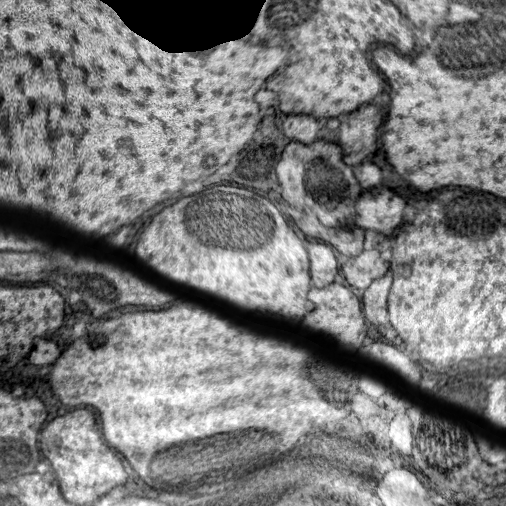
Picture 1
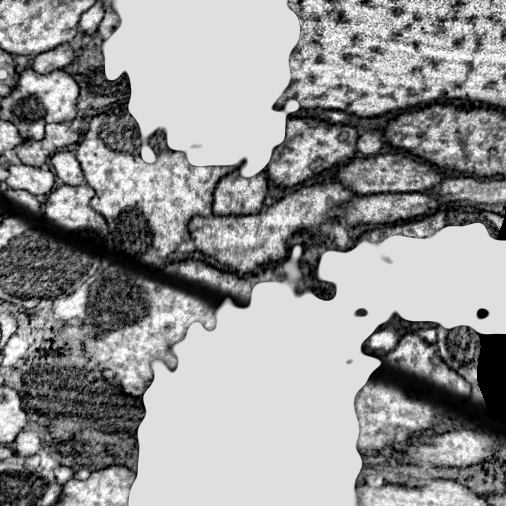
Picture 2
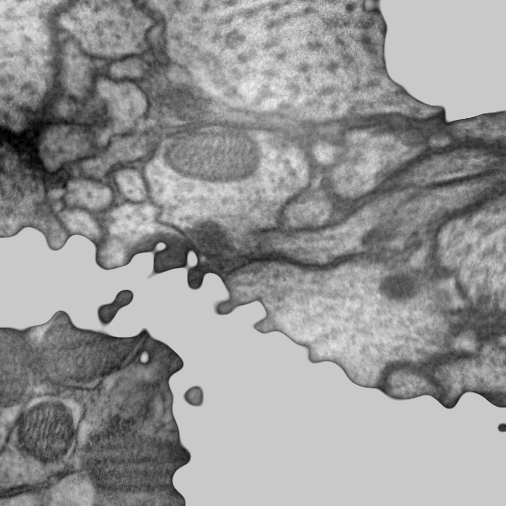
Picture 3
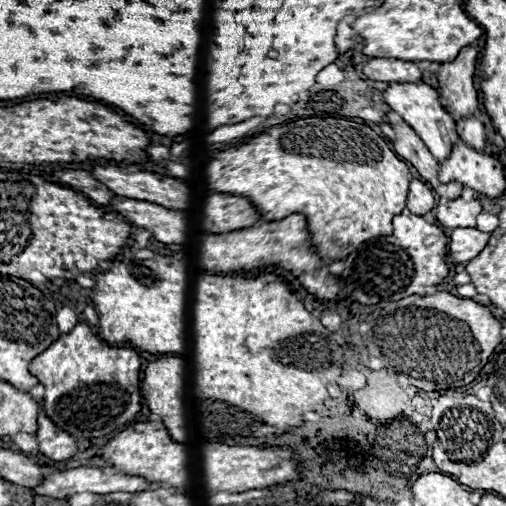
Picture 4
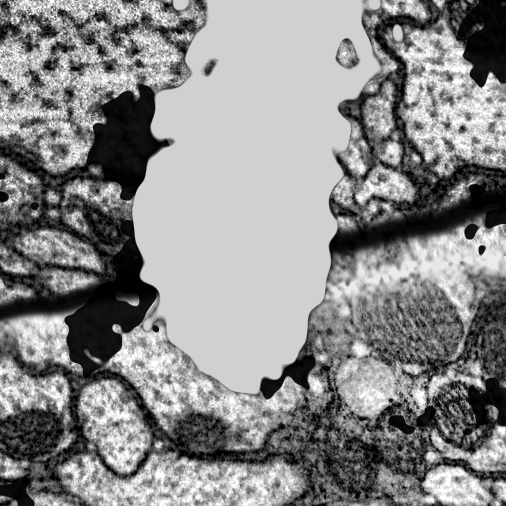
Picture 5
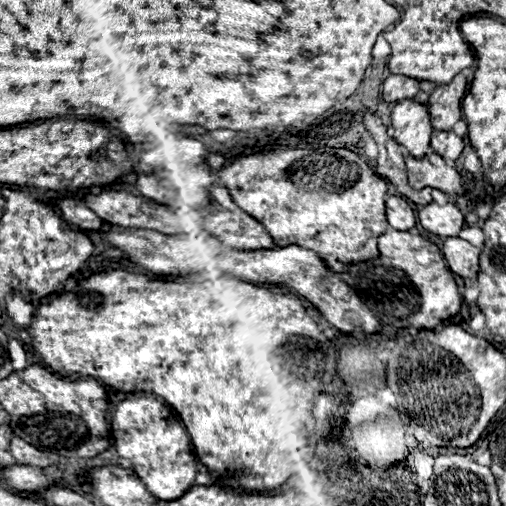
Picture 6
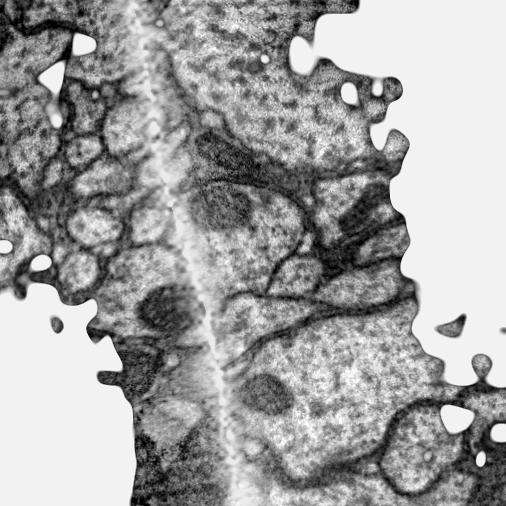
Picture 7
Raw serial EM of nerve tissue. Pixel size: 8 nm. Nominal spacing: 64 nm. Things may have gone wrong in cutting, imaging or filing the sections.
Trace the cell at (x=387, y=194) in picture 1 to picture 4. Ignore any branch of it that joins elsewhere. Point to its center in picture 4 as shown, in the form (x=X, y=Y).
(x=476, y=171)

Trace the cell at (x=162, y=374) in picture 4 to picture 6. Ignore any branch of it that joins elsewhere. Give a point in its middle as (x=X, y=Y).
(x=149, y=436)

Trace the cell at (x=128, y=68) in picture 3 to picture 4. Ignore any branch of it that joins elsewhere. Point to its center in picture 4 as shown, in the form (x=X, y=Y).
(x=384, y=70)

